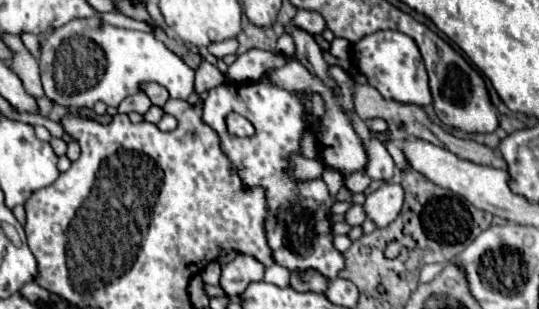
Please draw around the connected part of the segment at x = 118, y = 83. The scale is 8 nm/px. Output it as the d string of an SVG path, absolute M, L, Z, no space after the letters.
M72 20L64 24L64 28L52 32L42 46L40 76L46 98L64 108L92 108L98 100L106 102L106 106L118 106L126 96L140 92L138 84L144 80L166 86L172 98L188 100L194 92L194 70L186 66L174 52L164 48L160 40L148 32L112 28L108 24L100 24L100 20Z

